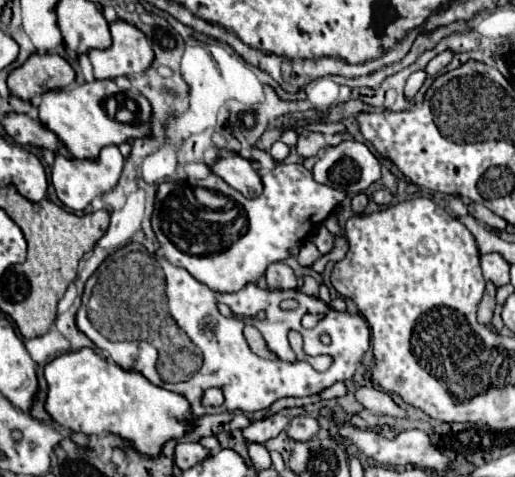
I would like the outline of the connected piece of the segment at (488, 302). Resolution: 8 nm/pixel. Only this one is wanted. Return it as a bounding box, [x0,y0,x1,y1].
[477,281,497,323]

